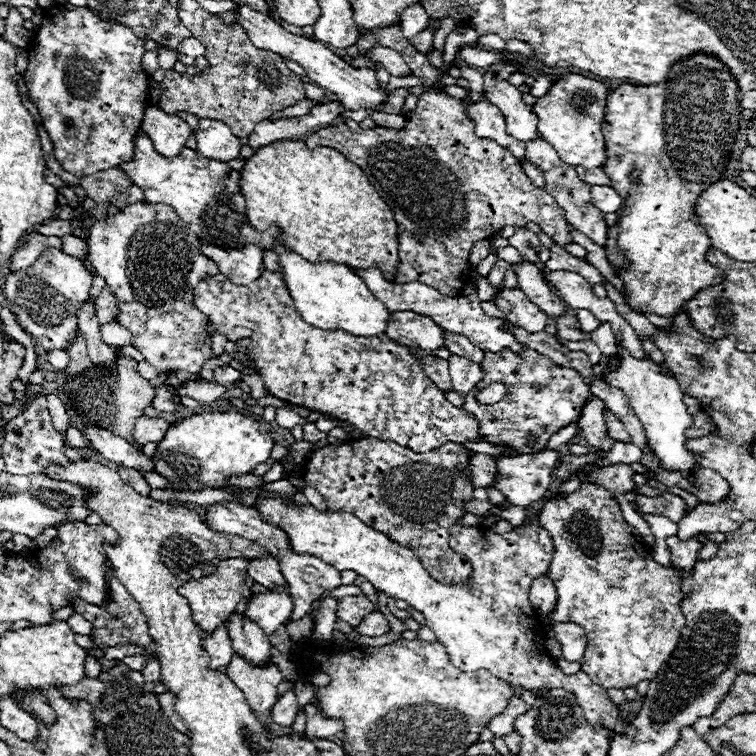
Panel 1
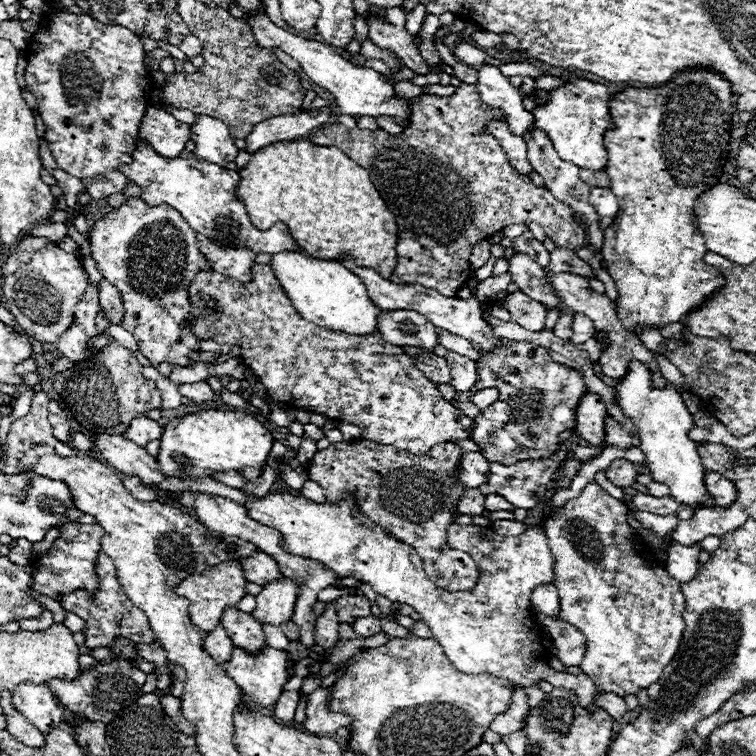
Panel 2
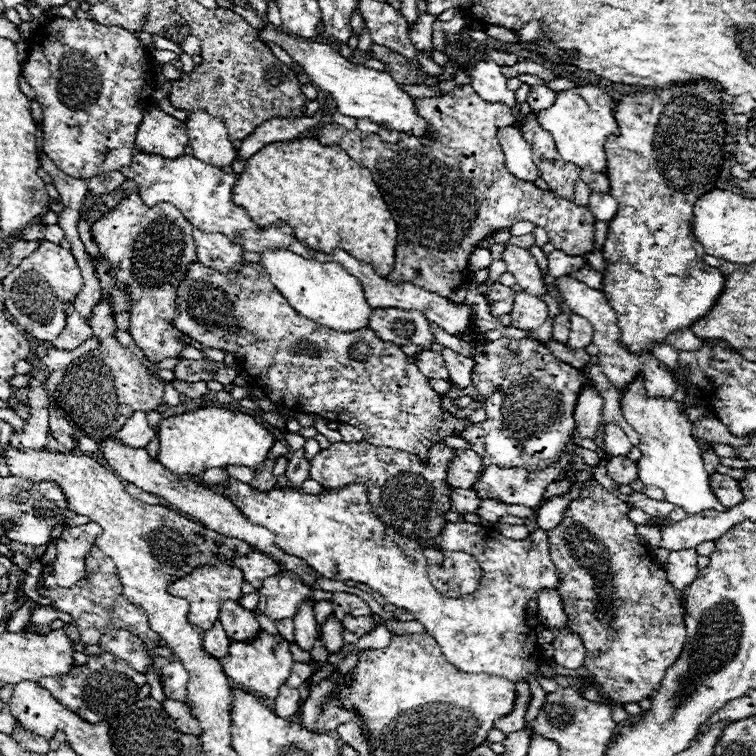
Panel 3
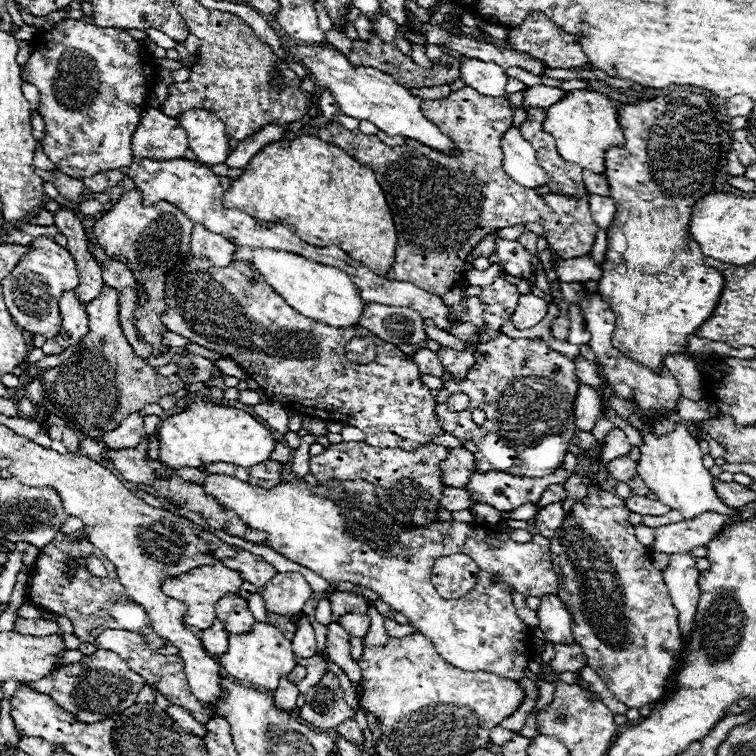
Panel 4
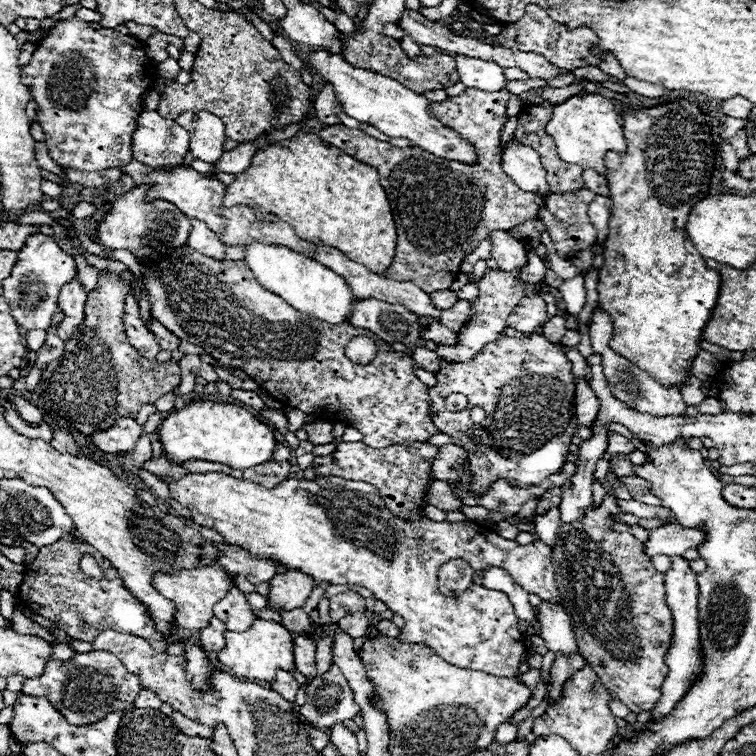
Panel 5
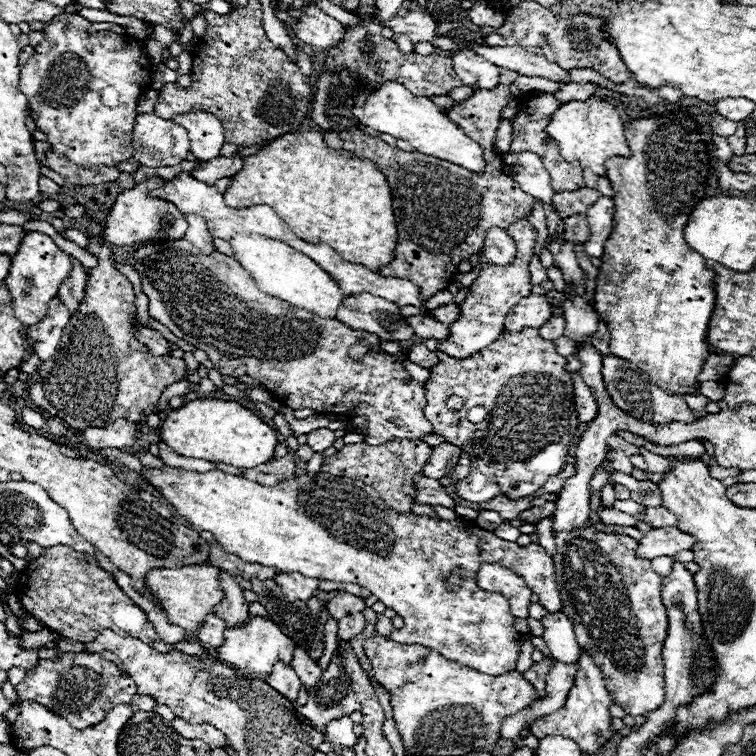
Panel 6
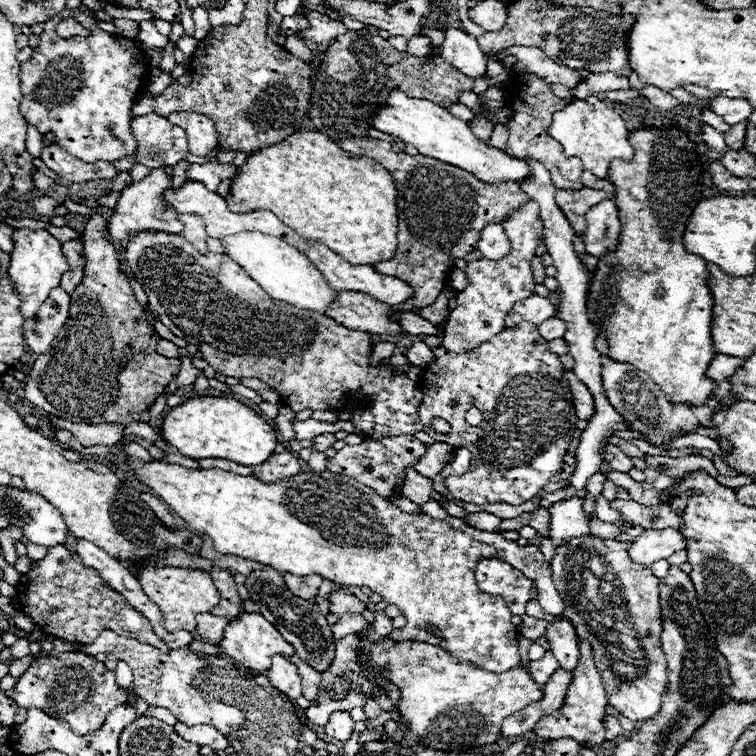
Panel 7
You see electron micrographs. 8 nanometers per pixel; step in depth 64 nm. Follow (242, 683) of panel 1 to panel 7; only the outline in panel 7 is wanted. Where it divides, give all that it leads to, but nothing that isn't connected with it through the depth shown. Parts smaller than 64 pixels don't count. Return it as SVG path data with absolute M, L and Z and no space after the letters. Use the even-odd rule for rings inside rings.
M260 612L242 614L236 620L232 620L228 624L228 628L224 628L224 638L220 642L220 650L226 658L234 660L236 666L244 666L244 668L252 670L254 674L264 674L270 668L270 660L274 654L284 654L284 656L294 654L294 648L282 638L282 634Z

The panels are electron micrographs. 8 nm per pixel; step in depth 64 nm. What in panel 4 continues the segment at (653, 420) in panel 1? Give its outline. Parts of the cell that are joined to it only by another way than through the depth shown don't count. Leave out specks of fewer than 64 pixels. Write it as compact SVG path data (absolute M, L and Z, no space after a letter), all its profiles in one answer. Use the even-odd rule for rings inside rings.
M638 416L636 420L632 420L632 424L640 430L642 442L644 442L644 446L640 446L642 458L636 468L638 476L646 482L646 486L658 496L662 504L670 506L672 510L678 510L684 516L684 520L692 520L704 512L716 512L716 514L726 514L726 516L736 514L734 508L726 506L718 498L714 490L714 478L708 472L708 468L704 468L702 464L700 446L682 424L672 434L662 436L662 438L654 438L650 434L650 428L644 428L644 422Z

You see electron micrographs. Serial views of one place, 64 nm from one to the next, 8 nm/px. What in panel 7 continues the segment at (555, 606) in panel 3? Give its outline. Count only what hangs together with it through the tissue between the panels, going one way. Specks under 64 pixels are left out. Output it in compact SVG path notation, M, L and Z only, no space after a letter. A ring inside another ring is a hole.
M568 620L550 622L546 628L546 638L550 642L550 648L556 660L560 662L560 668L564 668L566 672L572 672L578 666L578 658L580 658L574 626Z

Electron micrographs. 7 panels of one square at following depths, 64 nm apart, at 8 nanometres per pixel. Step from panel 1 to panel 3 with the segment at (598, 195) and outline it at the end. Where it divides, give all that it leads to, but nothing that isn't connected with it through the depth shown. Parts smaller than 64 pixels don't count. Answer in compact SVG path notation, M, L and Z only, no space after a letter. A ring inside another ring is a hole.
M592 192L588 204L590 204L590 210L598 222L610 222L618 210L618 202L610 194Z

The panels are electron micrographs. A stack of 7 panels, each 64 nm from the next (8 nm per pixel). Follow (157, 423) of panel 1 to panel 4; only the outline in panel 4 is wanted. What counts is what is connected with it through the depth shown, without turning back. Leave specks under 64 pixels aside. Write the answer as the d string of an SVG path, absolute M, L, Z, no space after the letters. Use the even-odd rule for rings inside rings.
M136 412L126 420L122 420L116 430L100 436L100 442L104 444L104 448L122 450L122 448L136 448L146 436L148 434L144 432L144 418Z

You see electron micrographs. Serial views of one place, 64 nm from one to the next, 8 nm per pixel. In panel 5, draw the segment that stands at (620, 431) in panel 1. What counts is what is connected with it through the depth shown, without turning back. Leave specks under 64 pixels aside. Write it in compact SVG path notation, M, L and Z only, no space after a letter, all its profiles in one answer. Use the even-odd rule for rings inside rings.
M612 432L608 438L608 450L606 450L606 460L610 460L614 454L630 454L634 452L634 444L630 444L624 436Z

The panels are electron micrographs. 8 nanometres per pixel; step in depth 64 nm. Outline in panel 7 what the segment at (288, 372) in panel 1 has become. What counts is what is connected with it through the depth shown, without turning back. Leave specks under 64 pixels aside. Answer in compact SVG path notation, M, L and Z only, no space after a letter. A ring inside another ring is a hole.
M138 232L134 238L128 240L126 244L126 260L134 272L134 276L138 278L138 282L142 284L146 296L148 296L148 302L152 306L152 310L158 314L160 322L164 326L170 328L172 334L176 334L178 338L186 340L188 344L196 346L200 352L202 352L202 358L220 374L224 376L234 376L234 378L258 378L262 382L266 382L268 386L272 386L280 396L282 396L283 404L288 406L288 400L290 400L290 408L294 412L300 412L300 410L306 410L306 408L312 408L312 410L342 410L348 406L348 400L352 394L360 392L368 402L374 402L372 406L372 412L374 412L374 420L376 420L376 428L374 428L374 436L372 440L378 440L380 436L384 434L392 434L392 436L406 436L406 434L414 434L418 430L422 430L422 424L420 424L420 418L418 418L418 406L422 404L422 392L418 388L418 384L406 376L394 376L392 370L374 370L370 368L370 348L372 348L372 338L368 332L356 332L356 330L350 330L350 328L344 328L342 324L336 324L334 320L328 320L328 316L324 314L318 314L318 312L312 312L312 310L300 310L292 304L286 304L286 302L280 302L280 300L272 300L270 296L266 296L266 292L234 262L234 260L228 260L228 256L224 254L200 254L192 244L188 244L182 236L178 234L168 234L168 232Z

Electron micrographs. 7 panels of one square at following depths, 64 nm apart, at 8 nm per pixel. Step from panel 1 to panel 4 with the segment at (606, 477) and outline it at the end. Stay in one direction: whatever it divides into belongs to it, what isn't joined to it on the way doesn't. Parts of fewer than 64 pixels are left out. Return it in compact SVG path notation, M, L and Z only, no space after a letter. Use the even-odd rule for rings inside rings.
M620 456L618 460L608 462L608 468L610 468L610 476L616 478L618 482L626 482L636 476L636 462L630 460L628 456Z

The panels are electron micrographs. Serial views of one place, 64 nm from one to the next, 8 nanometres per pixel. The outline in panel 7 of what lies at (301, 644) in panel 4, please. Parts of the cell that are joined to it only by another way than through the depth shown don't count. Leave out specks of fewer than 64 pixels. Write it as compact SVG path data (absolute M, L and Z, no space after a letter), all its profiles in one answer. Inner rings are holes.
M292 656L292 660L296 660L296 664L300 664L300 676L304 676L304 680L302 680L304 698L314 702L318 698L318 690L320 690L320 674L316 674L312 668L308 668L300 658Z

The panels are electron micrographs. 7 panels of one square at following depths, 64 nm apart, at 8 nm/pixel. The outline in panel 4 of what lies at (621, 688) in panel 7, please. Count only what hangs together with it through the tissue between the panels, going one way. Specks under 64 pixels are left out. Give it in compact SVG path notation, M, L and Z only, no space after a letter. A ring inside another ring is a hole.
M588 488L588 500L576 504L572 516L564 518L556 536L550 540L552 564L558 574L558 598L572 616L572 634L580 644L586 664L604 680L616 700L628 708L654 706L664 694L664 684L672 672L676 654L682 650L678 612L670 602L668 588L660 570L652 566L648 548L642 546L628 522L628 510L616 494Z

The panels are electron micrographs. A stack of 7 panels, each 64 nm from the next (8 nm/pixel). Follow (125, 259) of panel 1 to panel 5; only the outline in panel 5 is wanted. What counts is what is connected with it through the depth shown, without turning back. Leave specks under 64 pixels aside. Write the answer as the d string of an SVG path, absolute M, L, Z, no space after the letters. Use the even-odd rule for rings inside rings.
M136 186L130 192L124 192L112 206L112 210L104 216L98 228L98 240L102 246L110 250L130 250L138 260L156 260L156 256L164 256L164 252L178 248L180 244L186 244L190 220L184 216L174 204L168 204L164 200L152 200L146 202L148 186Z

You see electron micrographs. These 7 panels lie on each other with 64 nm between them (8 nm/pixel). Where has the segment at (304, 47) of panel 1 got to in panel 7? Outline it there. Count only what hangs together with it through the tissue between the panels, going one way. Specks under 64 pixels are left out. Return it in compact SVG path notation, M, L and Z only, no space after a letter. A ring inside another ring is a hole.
M400 90L390 92L388 102L372 118L372 126L384 134L390 134L396 140L414 144L422 156L430 156L444 164L462 168L488 184L520 182L526 176L530 176L530 166L524 160L516 156L508 156L504 150L484 144L472 134L472 130L460 118L452 116L450 112L436 106L434 102L408 98Z

